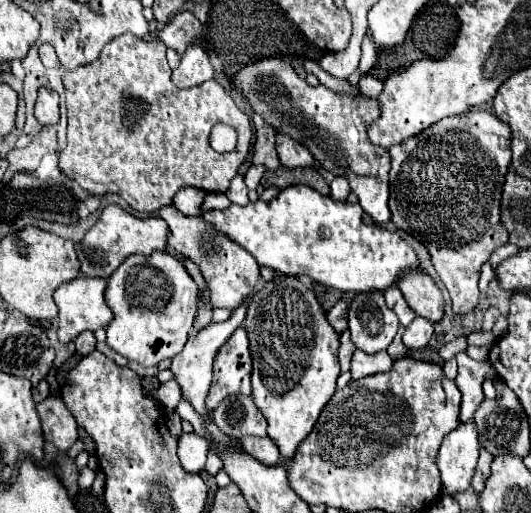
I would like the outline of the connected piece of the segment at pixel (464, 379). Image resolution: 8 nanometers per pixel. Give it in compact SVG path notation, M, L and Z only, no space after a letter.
M465 352L457 356L459 374L455 378L457 388L463 394L463 414L459 414L459 422L469 422L475 414L475 410L481 406L485 394L483 394L483 382L495 380L497 374L491 366L491 362L475 362Z

